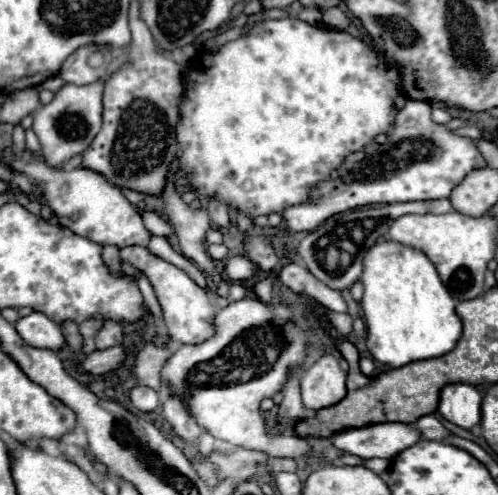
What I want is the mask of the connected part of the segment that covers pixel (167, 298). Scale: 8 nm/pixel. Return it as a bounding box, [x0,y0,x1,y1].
[120,246,214,344]

